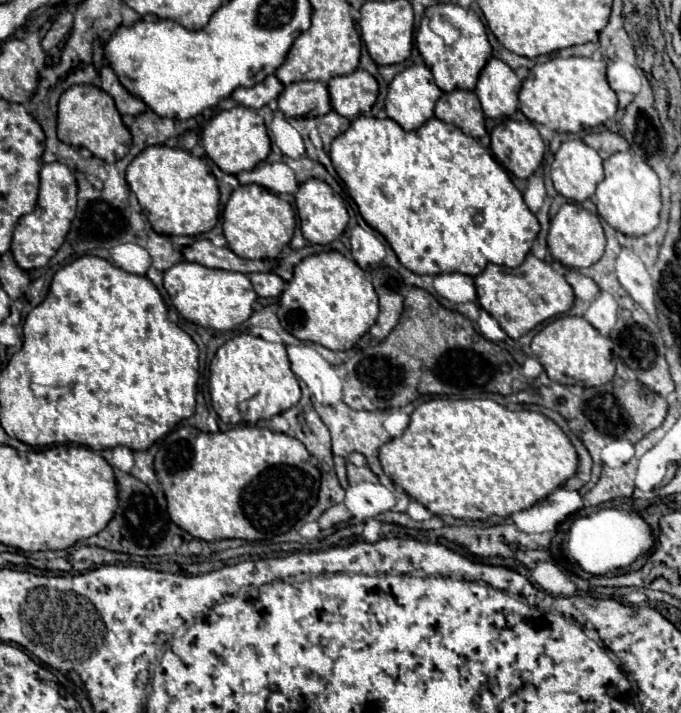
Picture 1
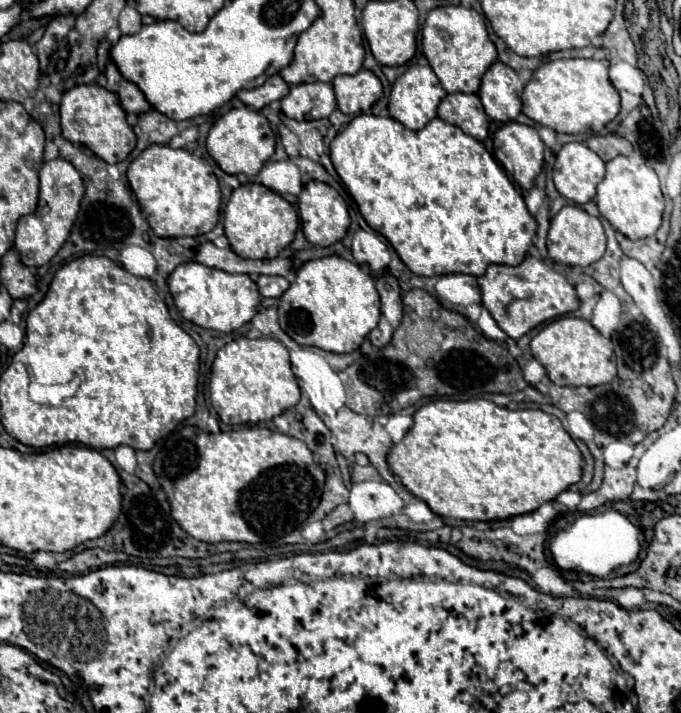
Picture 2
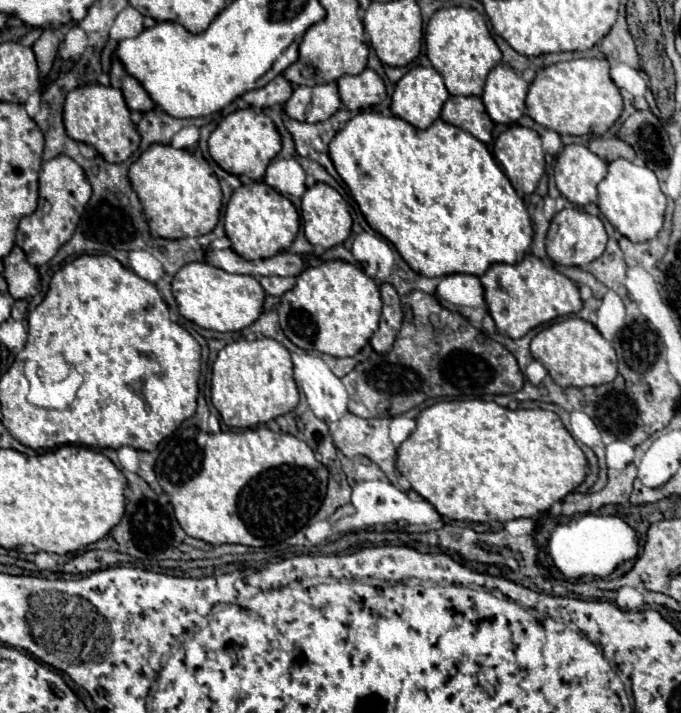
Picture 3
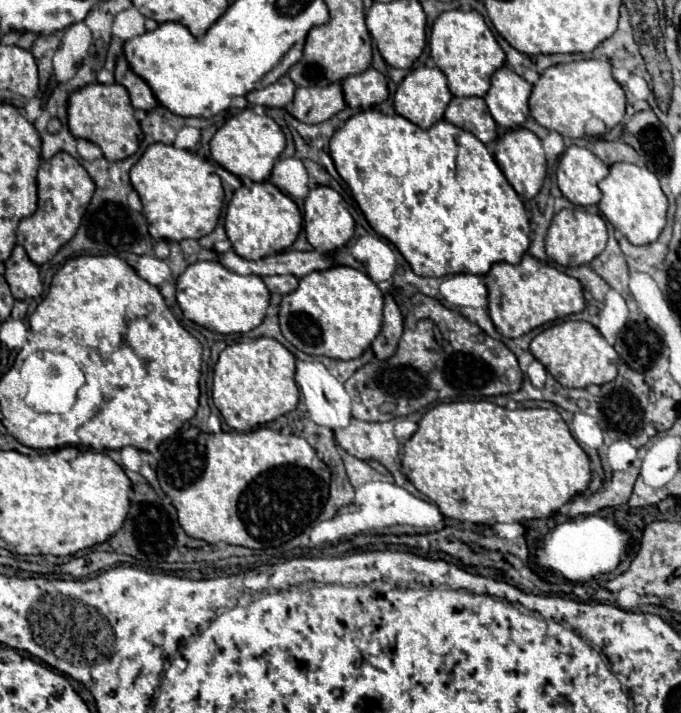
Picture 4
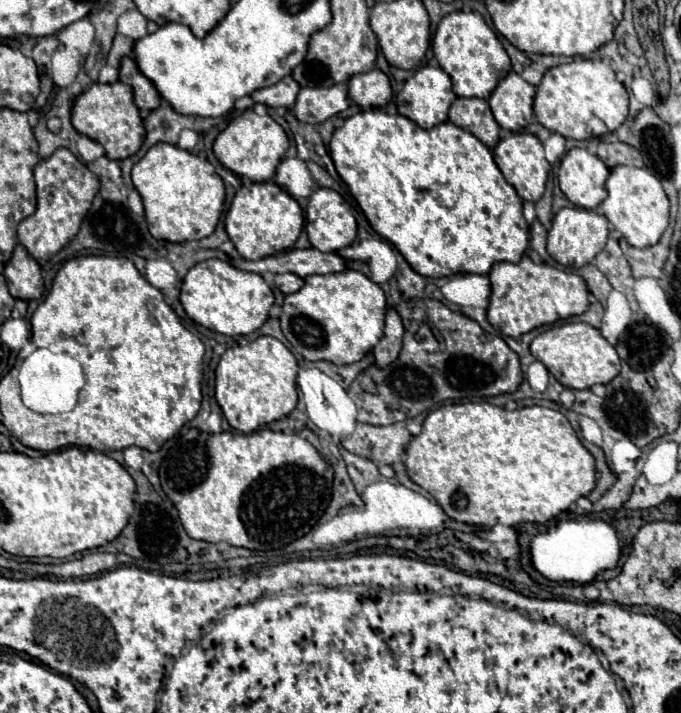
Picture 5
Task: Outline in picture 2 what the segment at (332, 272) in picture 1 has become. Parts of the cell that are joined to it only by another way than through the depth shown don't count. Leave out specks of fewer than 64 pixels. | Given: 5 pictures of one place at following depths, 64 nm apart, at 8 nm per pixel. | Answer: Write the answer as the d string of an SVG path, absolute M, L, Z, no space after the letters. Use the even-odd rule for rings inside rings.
M324 256L304 262L290 288L280 296L280 328L302 346L318 346L328 352L344 354L360 348L364 338L376 328L380 318L380 298L374 280L354 262L342 256Z

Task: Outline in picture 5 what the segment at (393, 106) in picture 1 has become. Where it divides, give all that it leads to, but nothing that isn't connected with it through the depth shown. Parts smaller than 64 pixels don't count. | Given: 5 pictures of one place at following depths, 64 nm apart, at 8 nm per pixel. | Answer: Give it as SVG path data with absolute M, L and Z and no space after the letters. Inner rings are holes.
M424 66L418 68L414 72L412 78L408 78L404 82L404 88L400 90L400 94L396 96L396 108L402 116L410 118L412 122L416 122L420 128L430 130L436 124L444 122L448 116L448 108L454 102L456 94L452 92L452 82L450 76L442 70L442 68L432 68L432 66Z

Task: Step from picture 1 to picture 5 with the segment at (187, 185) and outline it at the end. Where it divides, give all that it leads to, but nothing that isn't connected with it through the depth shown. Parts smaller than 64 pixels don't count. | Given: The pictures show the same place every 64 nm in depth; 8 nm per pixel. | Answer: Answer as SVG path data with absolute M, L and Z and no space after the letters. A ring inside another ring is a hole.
M154 144L144 154L144 158L134 164L132 182L134 182L134 188L142 196L148 230L156 240L166 240L166 242L202 240L214 232L214 228L220 220L222 208L224 208L224 182L220 180L220 176L216 176L216 170L208 160L198 158L172 144Z

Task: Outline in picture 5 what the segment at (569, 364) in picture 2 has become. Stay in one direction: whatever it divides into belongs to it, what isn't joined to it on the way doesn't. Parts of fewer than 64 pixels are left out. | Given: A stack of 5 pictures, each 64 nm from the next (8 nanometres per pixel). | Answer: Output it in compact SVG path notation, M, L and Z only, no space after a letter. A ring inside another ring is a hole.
M566 322L544 330L532 340L530 352L566 388L584 390L594 384L608 384L620 372L620 358L616 354L616 348L586 322Z

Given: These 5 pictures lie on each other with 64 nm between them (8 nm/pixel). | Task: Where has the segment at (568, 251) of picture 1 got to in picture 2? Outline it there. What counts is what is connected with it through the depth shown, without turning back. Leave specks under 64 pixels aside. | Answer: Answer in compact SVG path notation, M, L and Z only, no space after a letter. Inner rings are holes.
M568 204L550 220L550 232L548 232L546 246L548 246L548 254L554 262L584 268L584 266L594 264L596 260L600 260L600 256L604 254L606 234L604 234L604 228L596 216L590 216L580 206Z

